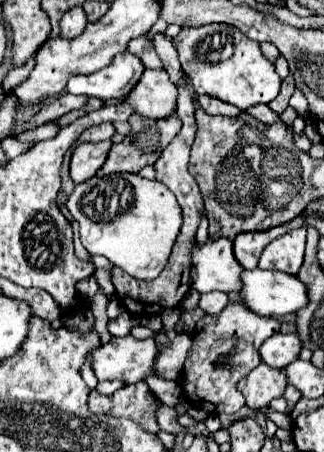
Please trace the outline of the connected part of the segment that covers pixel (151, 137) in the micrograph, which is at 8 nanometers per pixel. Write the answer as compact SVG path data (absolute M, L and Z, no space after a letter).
M133 114L129 118L129 124L131 124L131 134L125 136L123 142L111 146L105 164L97 172L99 176L107 176L107 174L113 174L113 172L133 172L133 174L137 174L143 166L155 164L157 158L161 156L161 152L167 148L167 144L181 130L181 120L177 118L177 114L175 116L169 116L165 120L149 120L149 118L143 118L143 116Z

